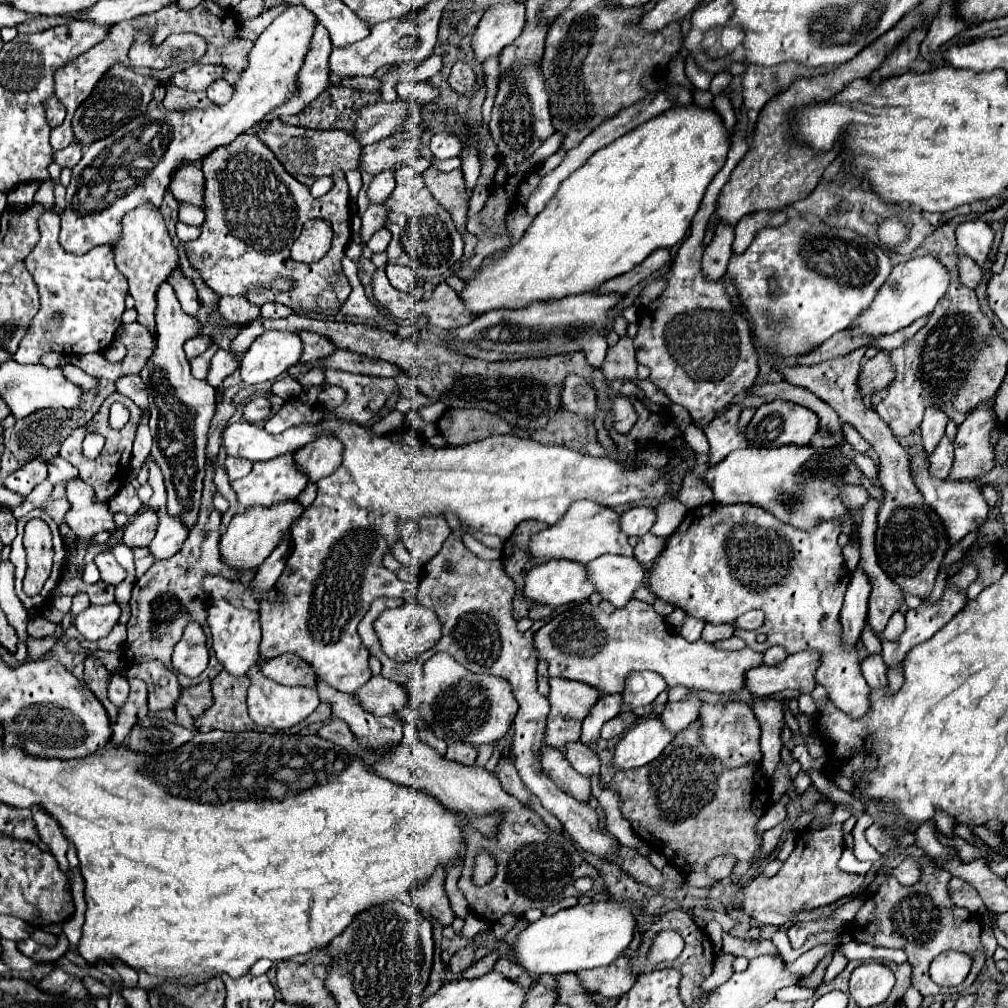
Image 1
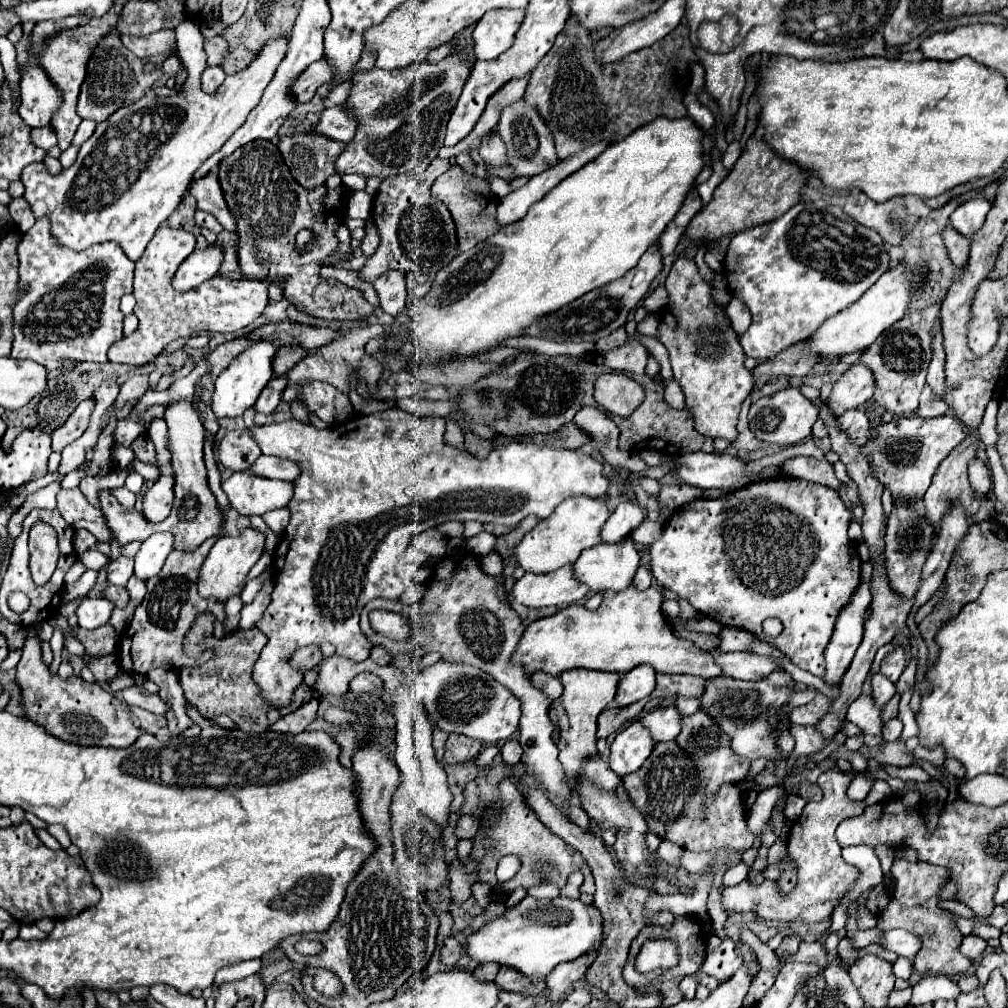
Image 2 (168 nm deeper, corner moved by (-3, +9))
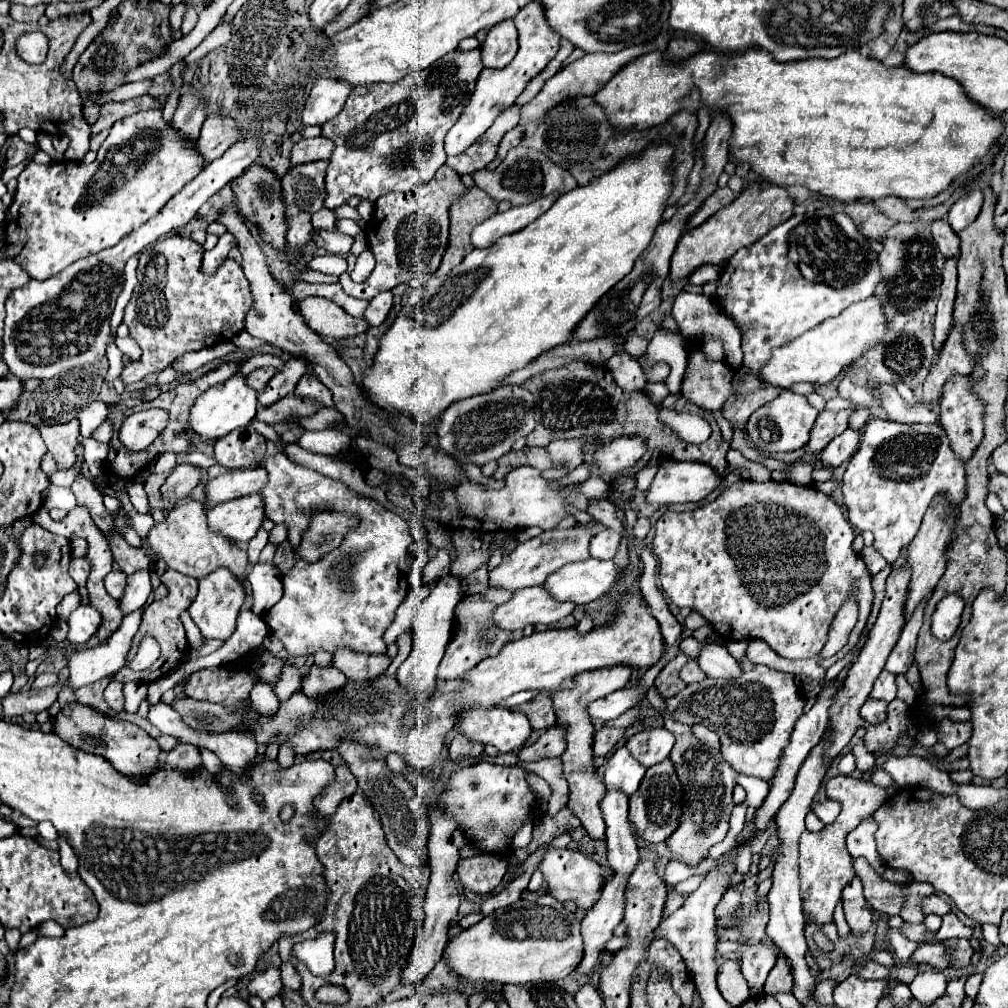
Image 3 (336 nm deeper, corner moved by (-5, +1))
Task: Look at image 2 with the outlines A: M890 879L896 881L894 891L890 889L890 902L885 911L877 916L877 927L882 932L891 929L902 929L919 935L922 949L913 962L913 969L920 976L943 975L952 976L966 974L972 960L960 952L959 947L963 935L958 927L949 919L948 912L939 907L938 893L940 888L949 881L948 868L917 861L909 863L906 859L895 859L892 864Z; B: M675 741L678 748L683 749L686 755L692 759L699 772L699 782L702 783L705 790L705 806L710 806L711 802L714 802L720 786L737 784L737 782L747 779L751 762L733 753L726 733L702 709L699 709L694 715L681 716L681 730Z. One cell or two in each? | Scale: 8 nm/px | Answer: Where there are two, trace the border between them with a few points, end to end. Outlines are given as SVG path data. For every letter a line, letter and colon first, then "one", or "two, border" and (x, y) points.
A: one
B: one

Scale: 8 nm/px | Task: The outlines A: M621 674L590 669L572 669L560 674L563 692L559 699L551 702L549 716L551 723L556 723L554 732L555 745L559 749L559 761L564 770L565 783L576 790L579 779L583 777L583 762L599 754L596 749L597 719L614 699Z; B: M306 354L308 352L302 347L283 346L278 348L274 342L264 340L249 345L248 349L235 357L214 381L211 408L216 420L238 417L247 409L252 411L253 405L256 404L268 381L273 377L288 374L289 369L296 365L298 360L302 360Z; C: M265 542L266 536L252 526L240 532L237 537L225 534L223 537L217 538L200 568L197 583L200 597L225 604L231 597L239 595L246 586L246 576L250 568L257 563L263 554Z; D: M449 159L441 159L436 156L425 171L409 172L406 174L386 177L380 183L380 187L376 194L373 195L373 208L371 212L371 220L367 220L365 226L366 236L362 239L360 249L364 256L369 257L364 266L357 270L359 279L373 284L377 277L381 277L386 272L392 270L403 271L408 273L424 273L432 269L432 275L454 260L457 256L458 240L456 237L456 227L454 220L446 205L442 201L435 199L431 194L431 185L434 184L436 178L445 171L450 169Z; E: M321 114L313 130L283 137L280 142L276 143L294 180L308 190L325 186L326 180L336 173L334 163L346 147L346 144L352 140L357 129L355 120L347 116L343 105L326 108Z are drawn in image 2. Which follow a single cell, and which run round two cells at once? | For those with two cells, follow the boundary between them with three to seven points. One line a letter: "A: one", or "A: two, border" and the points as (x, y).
A: one
B: two, border (279, 348), (272, 356), (273, 376)
C: one
D: two, border (372, 219), (379, 241), (370, 257)
E: two, border (312, 131), (329, 138), (345, 144)

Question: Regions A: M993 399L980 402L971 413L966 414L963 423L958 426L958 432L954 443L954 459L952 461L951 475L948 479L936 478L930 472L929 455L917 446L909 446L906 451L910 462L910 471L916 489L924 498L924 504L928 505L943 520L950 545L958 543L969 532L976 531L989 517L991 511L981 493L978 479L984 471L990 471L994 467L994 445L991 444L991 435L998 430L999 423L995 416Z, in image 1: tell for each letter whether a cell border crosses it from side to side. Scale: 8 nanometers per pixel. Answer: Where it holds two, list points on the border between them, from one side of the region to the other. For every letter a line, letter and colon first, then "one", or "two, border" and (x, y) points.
A: two, border (947, 480), (960, 480), (970, 477), (977, 481)

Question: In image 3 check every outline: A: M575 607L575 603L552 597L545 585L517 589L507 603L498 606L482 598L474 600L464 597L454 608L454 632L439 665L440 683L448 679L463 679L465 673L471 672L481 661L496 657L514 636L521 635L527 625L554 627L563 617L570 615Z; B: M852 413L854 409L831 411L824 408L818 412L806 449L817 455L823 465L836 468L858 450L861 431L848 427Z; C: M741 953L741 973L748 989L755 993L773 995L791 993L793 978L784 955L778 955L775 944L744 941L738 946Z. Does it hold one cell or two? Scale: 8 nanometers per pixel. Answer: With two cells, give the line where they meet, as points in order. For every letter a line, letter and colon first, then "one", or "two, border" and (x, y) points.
A: two, border (497, 606), (493, 611), (491, 619), (496, 625), (505, 628), (514, 635)
B: two, border (848, 427), (838, 434), (818, 455)
C: two, border (777, 954), (775, 963), (769, 970), (763, 983), (762, 992)

